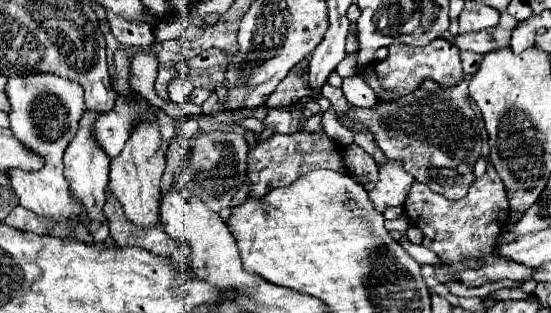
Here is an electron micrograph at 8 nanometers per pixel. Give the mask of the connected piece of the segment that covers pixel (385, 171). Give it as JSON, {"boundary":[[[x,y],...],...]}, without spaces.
{"boundary":[[[388,159],[378,167],[378,183],[372,191],[368,191],[370,201],[378,213],[384,213],[386,207],[400,207],[414,183],[414,177],[404,171],[402,163],[396,159]]]}

